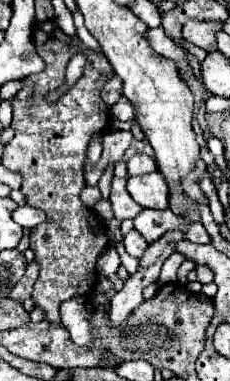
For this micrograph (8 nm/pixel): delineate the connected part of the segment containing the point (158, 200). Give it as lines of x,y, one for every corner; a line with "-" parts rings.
161,172
129,176
127,192
143,208
163,210
169,204
169,186
167,186
167,182
165,182

